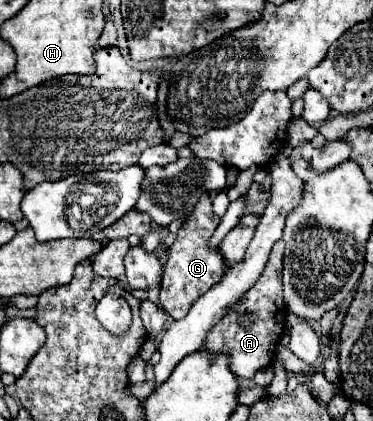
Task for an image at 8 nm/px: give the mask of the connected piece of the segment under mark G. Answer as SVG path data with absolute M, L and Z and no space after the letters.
M207 195L199 199L199 205L195 205L191 217L187 223L177 231L177 239L169 249L169 257L163 267L163 281L161 281L161 307L173 317L173 319L183 319L191 305L211 289L211 285L219 283L221 277L225 275L223 269L223 257L219 257L217 249L209 247L209 239L219 225L219 217L213 215L211 201Z

